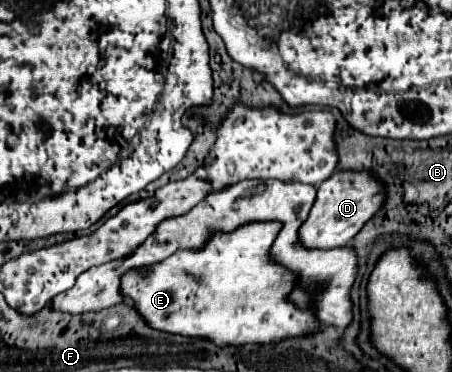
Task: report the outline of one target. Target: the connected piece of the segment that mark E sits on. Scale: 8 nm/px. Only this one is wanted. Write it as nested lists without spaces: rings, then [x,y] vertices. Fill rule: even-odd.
[[[253,222],[229,234],[213,234],[203,250],[177,250],[167,260],[123,276],[123,294],[133,298],[133,306],[141,312],[149,326],[183,336],[205,336],[215,344],[275,344],[287,336],[303,336],[315,332],[319,320],[313,310],[301,310],[289,302],[287,294],[295,286],[295,276],[269,258],[269,248],[281,230],[279,222]]]

